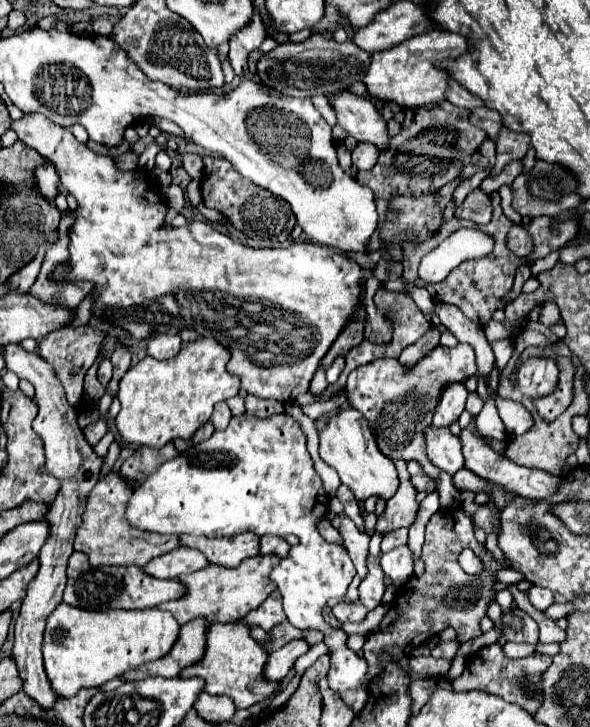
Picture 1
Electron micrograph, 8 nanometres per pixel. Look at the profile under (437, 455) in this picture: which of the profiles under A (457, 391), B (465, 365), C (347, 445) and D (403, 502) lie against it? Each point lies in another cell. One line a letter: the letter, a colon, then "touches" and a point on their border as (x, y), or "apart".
A: touches (440, 426)
B: touches (430, 459)
C: apart
D: apart

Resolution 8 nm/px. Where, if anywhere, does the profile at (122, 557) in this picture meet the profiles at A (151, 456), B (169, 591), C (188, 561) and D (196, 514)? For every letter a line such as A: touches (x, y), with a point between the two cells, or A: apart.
A: touches (127, 477)
B: touches (106, 564)
C: touches (162, 553)
D: touches (138, 527)

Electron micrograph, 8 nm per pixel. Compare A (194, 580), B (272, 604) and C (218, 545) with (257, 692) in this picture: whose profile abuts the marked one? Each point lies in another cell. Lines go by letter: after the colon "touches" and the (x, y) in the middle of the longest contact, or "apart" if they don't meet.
A: touches (223, 622)
B: touches (243, 624)
C: apart

